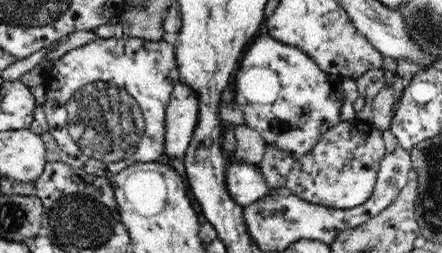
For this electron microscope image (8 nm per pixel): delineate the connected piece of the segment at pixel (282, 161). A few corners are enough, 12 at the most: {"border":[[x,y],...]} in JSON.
{"border":[[268,147],[259,167],[271,188],[285,190],[295,158]]}

